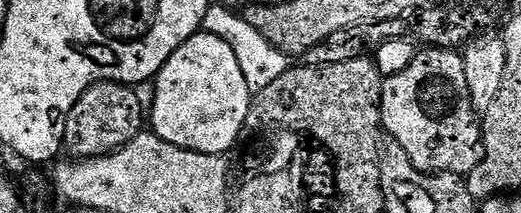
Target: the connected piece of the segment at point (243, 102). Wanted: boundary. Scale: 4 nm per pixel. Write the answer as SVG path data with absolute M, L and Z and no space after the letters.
M199 32L195 33L174 55L170 55L159 73L154 78L156 94L150 101L150 129L151 132L163 139L166 143L174 143L179 149L189 149L195 153L231 154L236 140L241 140L245 132L246 115L252 106L252 93L247 86L246 78L242 75L242 68L238 63L238 55L231 49L228 42L224 42L218 35Z

